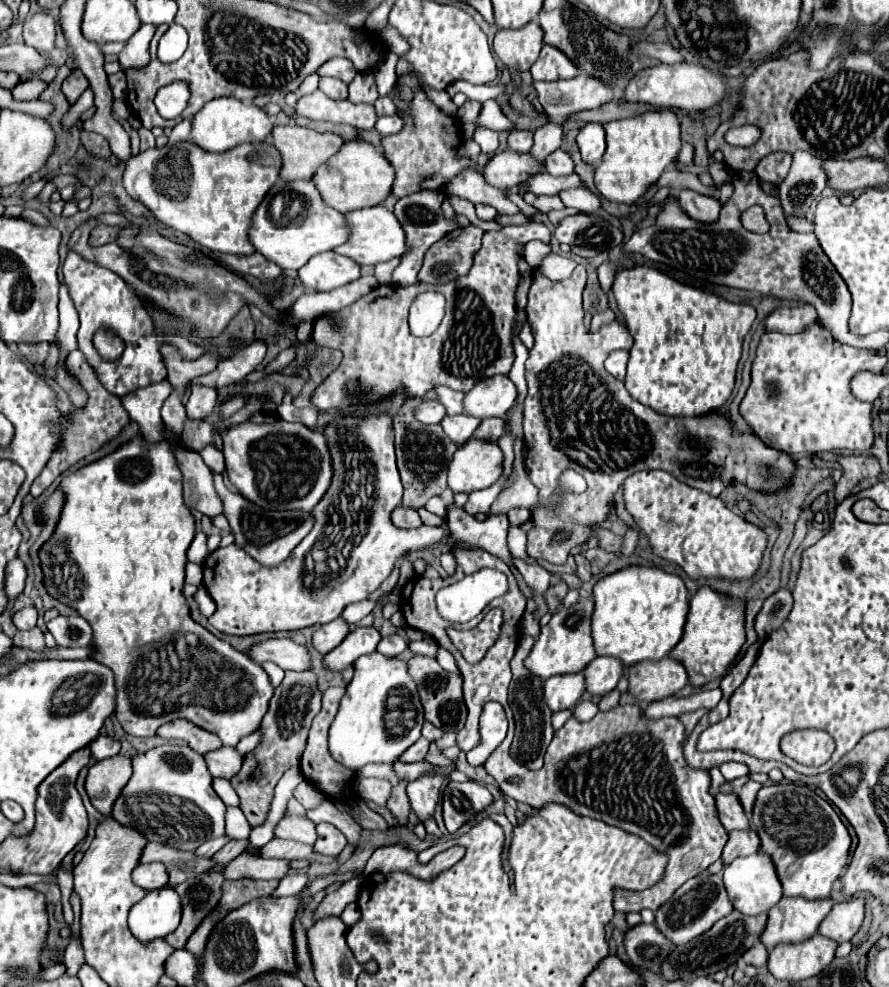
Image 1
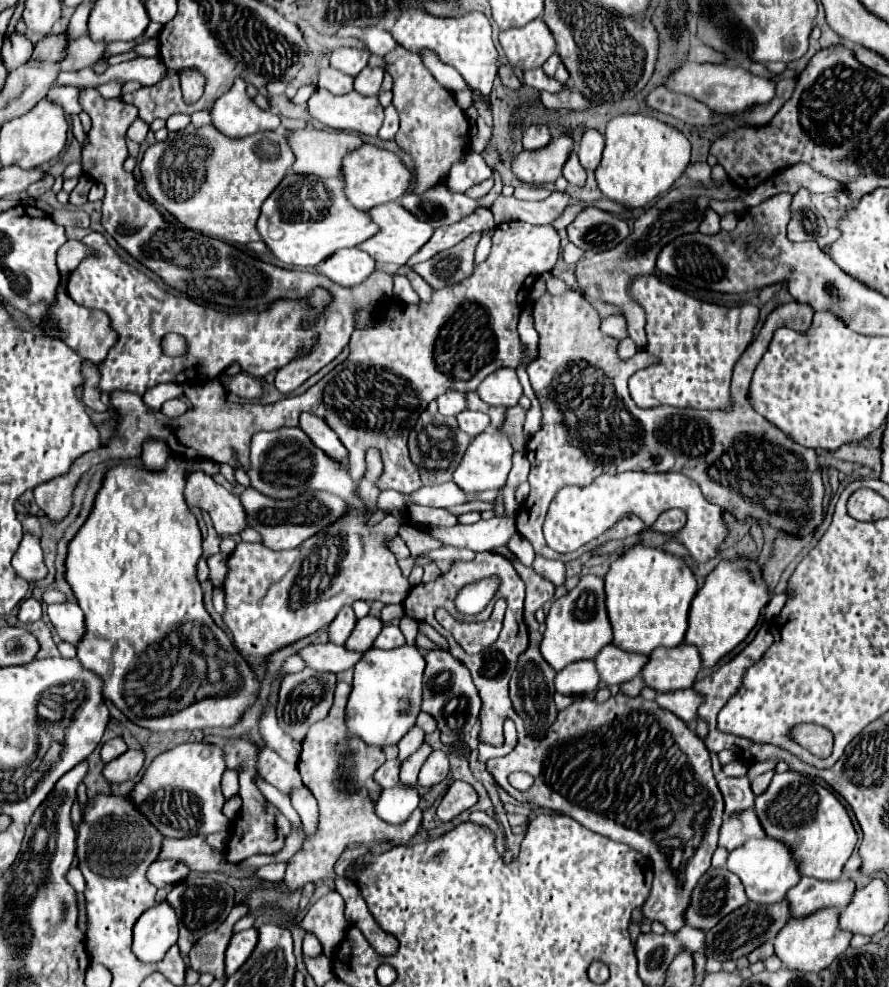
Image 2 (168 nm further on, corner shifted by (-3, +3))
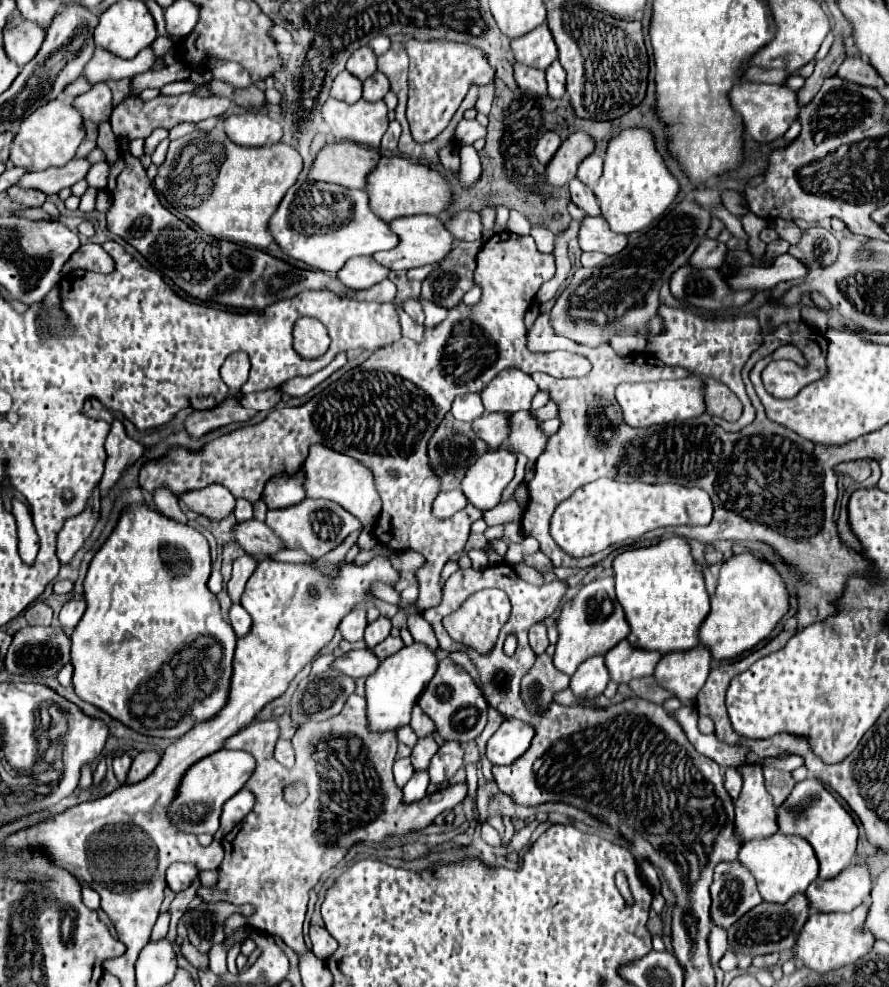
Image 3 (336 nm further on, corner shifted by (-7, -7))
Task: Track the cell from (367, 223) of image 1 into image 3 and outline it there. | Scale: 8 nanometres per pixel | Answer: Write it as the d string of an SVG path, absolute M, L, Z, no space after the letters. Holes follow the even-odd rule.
M433 215L403 217L403 219L395 219L391 223L391 229L399 235L399 245L395 249L391 249L391 251L379 251L379 255L373 255L375 261L389 267L391 271L441 263L453 251L455 237L447 231L447 227L443 225L443 221L439 217L433 217Z

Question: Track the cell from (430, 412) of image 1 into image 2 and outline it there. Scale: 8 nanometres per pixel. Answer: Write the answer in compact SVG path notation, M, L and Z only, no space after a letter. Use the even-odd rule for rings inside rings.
M447 391L437 399L437 409L441 415L457 415L465 409L465 393Z

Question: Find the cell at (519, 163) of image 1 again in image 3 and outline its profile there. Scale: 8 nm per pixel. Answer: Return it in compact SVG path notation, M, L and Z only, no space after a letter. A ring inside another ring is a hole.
M579 131L569 135L555 153L555 159L551 159L551 163L545 169L547 181L555 187L567 185L577 175L579 163L587 155L591 155L593 149L595 149L595 141L587 133Z

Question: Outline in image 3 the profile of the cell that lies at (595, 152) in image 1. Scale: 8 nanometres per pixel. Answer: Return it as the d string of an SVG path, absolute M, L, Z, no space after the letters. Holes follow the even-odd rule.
M593 153L593 155L589 155L589 157L579 165L577 179L579 179L581 183L585 183L587 187L595 187L595 183L597 183L599 177L601 177L601 171L603 171L603 159Z

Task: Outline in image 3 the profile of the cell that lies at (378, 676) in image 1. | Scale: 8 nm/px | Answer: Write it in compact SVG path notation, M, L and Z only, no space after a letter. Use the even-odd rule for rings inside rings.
M423 643L405 645L395 655L381 661L379 669L367 677L367 719L371 731L385 731L385 729L399 729L401 725L409 723L411 707L417 703L419 695L433 679L437 671L437 655Z

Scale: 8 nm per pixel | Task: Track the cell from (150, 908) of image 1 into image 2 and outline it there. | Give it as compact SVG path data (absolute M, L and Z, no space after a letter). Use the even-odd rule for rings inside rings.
M161 901L147 909L133 927L133 953L153 963L163 959L165 951L177 941L179 919L167 901Z

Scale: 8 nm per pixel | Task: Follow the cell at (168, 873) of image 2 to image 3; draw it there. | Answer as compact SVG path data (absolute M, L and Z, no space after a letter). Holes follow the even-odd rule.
M173 863L167 869L167 883L175 893L179 893L197 879L197 873L199 873L197 867L191 863Z

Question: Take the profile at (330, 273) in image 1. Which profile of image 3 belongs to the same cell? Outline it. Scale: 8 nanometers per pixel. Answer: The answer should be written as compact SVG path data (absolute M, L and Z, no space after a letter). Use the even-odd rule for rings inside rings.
M373 257L367 259L349 259L343 267L343 271L337 273L341 283L349 289L367 289L373 287L375 283L387 279L389 269L379 265Z

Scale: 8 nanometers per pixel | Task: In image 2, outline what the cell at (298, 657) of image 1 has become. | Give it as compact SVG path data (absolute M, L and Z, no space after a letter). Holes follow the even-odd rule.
M311 643L307 647L303 647L297 653L307 667L315 669L315 671L327 671L327 673L339 673L345 669L351 669L357 661L359 661L359 653L351 653L335 643Z

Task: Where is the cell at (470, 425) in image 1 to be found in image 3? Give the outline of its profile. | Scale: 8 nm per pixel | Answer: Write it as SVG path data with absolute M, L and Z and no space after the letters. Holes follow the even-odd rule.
M483 413L479 419L473 421L475 433L485 439L485 443L491 449L499 449L505 445L511 427L509 427L509 417L505 413Z

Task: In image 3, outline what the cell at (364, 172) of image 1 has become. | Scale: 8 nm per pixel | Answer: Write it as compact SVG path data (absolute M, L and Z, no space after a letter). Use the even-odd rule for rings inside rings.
M381 157L379 167L371 171L371 179L367 179L365 191L375 215L387 223L405 215L439 215L453 203L451 185L437 169L431 169L423 163L411 163L405 157Z

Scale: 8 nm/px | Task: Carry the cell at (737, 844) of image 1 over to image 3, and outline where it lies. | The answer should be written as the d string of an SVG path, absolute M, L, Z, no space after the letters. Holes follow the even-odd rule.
M751 763L739 771L743 775L743 789L735 801L735 831L743 837L743 841L777 833L777 807L763 787L761 765Z

